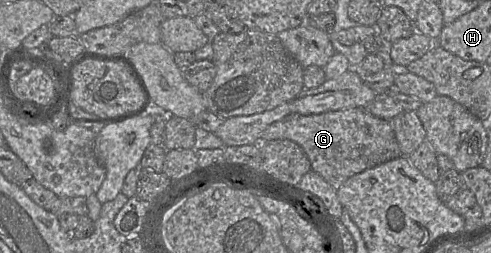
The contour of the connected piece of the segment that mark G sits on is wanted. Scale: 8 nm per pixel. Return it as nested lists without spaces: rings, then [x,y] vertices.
[[[364,107],[312,115],[290,113],[260,134],[260,142],[276,139],[288,139],[298,144],[307,155],[311,169],[335,190],[353,175],[402,156],[390,120],[377,118]]]

